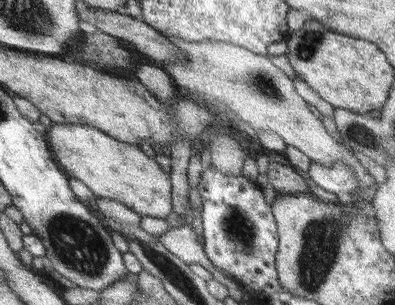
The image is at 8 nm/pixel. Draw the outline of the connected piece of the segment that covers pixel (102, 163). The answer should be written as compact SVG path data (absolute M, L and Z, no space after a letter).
M52 123L46 130L52 152L71 177L84 182L101 198L122 202L141 216L167 219L174 212L172 177L139 146L117 140L87 125Z

